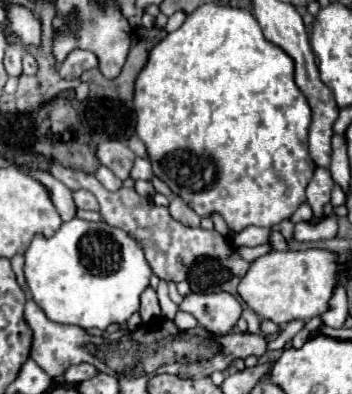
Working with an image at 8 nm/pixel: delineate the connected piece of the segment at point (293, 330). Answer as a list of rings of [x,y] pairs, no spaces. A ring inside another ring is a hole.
[[[294,320],[286,324],[280,336],[278,336],[276,340],[270,340],[270,342],[268,342],[268,348],[270,348],[270,350],[282,350],[282,348],[284,348],[284,346],[302,329],[304,323],[304,321]]]

